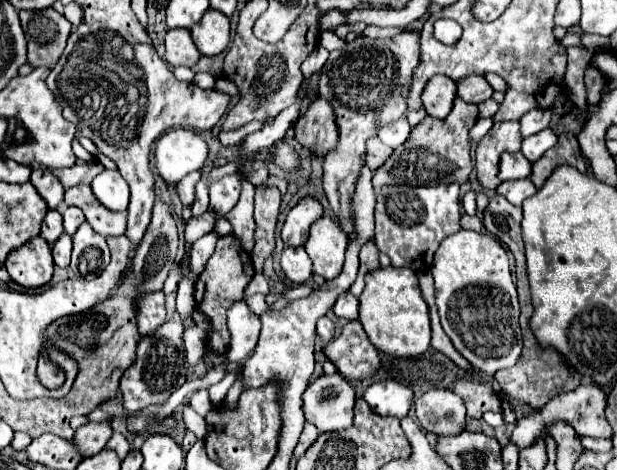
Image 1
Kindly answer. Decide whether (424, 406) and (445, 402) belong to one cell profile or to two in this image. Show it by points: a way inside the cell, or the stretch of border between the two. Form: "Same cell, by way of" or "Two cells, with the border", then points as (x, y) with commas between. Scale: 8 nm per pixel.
Same cell, by way of (434, 408)

